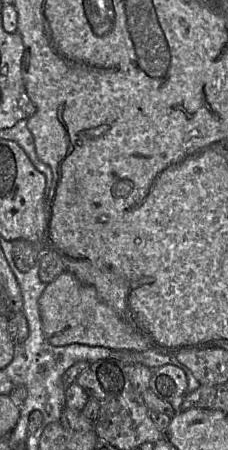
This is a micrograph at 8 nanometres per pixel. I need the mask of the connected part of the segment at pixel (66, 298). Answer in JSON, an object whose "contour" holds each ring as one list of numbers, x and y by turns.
{"contour":[[64,272,47,284,38,301,43,334,53,346,85,344,113,350,147,351,152,344,136,328,124,321,98,296,94,287,84,284,77,277]]}

